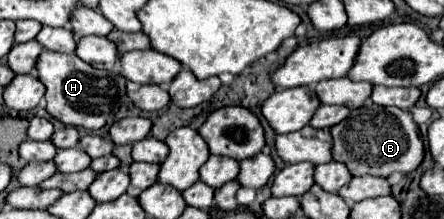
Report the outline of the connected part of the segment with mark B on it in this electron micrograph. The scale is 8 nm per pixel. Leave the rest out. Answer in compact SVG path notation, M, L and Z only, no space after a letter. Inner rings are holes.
M366 103L360 109L352 109L352 113L330 131L334 137L334 161L342 161L352 175L388 177L394 171L410 173L422 163L426 153L424 139L418 125L412 121L412 113L398 107Z

